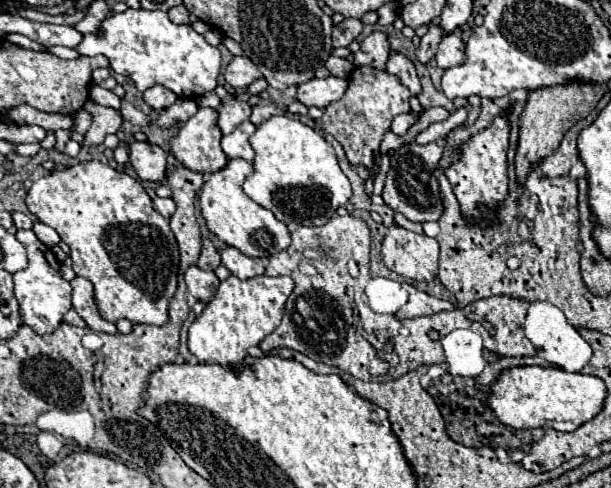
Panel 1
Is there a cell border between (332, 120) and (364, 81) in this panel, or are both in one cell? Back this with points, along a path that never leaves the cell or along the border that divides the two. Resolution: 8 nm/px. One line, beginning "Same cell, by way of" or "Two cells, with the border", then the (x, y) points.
Same cell, by way of (334, 119)

